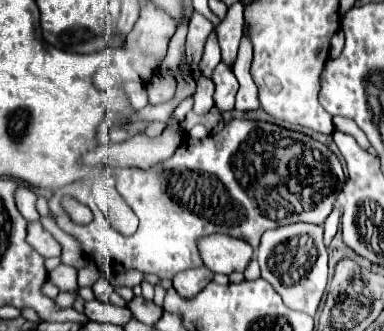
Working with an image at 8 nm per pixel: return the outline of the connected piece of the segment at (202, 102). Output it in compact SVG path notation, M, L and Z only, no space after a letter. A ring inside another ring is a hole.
M201 76L197 80L197 90L193 94L193 100L195 100L193 112L199 116L207 114L213 108L213 82L211 82L211 78Z

